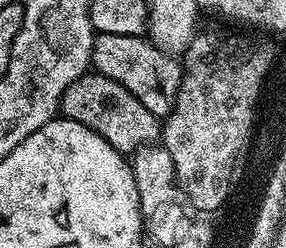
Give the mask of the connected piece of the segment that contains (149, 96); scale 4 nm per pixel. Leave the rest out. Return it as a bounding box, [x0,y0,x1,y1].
[90,34,182,120]

